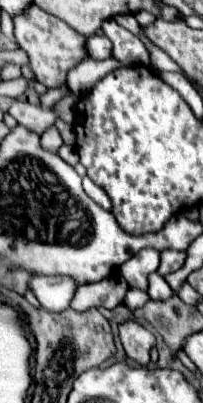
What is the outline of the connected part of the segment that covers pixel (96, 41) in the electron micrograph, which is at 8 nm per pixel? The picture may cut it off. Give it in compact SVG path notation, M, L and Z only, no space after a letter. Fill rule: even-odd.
M90 36L90 38L86 38L86 52L94 60L110 58L110 48L112 48L112 44L110 44L110 40L106 36Z

